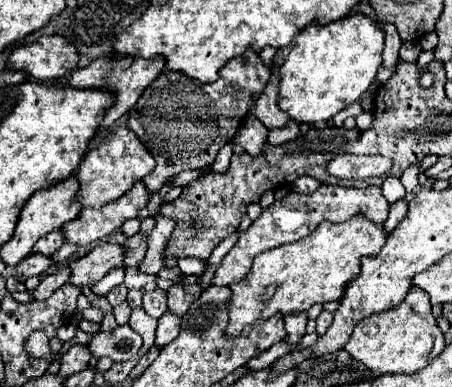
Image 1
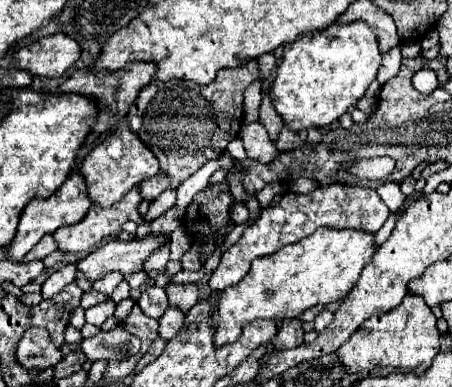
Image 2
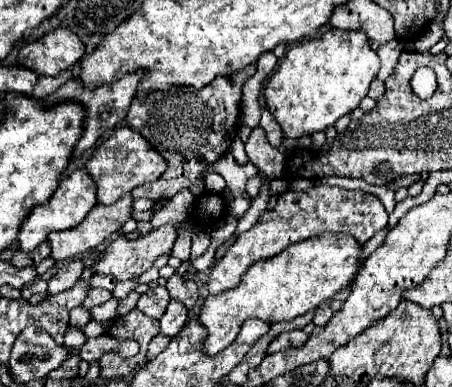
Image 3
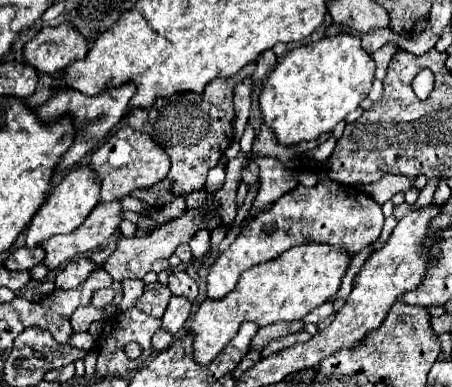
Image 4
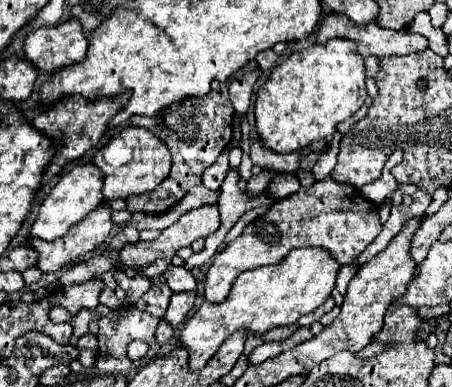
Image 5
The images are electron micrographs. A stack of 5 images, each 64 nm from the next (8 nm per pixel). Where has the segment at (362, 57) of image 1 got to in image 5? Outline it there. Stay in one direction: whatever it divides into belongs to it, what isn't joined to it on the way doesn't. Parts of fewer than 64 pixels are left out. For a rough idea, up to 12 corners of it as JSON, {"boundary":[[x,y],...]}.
{"boundary":[[352,40],[294,52],[256,94],[262,146],[288,154],[364,104]]}

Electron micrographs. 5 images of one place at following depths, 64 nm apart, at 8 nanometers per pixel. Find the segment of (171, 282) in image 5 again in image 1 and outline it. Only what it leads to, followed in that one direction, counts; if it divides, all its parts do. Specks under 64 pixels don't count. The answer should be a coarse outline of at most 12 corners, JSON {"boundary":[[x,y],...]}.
{"boundary":[[174,284],[168,310],[184,316],[200,296],[198,284]]}

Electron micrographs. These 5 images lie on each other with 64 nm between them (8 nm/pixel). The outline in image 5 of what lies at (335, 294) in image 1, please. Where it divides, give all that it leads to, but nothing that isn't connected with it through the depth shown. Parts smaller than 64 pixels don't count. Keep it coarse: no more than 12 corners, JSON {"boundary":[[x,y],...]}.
{"boundary":[[320,248],[242,272],[202,302],[178,346],[204,368],[240,328],[262,336],[330,296],[340,264]]}

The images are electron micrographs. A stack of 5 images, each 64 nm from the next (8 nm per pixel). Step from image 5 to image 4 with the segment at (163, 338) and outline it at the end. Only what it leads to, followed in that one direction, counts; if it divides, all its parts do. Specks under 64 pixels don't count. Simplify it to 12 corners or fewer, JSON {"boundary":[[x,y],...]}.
{"boundary":[[160,328],[152,338],[156,350],[168,348],[172,334]]}

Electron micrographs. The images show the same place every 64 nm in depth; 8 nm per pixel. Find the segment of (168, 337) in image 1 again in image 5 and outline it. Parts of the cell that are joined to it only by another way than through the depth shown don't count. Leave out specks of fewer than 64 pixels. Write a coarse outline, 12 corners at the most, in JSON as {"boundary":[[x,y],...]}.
{"boundary":[[194,292],[172,294],[164,320],[176,328],[192,310]]}

